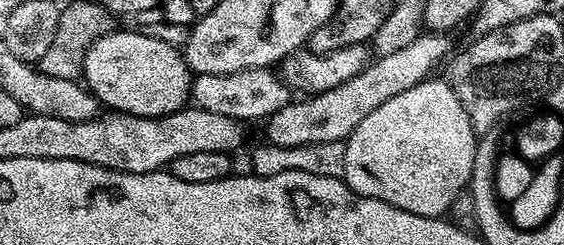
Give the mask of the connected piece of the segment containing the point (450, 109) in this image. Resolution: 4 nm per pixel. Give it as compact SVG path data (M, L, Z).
M434 80L418 81L416 87L408 87L408 91L400 91L400 95L392 95L392 99L388 99L388 103L380 103L380 107L376 107L376 111L372 111L372 115L364 115L364 119L360 119L358 126L352 130L345 140L344 171L346 175L344 180L352 191L356 191L365 197L380 199L400 211L408 211L412 215L441 218L443 215L449 214L450 204L454 202L456 195L460 195L460 191L469 186L470 176L474 173L474 160L476 159L479 138L468 119L468 111L464 111L464 103L460 103L460 99L453 87L450 86L449 80Z

